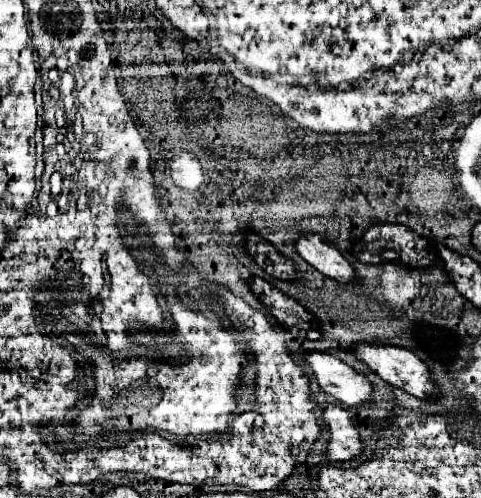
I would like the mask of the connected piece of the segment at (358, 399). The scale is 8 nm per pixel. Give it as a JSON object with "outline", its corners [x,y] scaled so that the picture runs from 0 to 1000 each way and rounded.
{"outline":[[[647,707],[634,715],[634,727],[647,735],[659,771],[705,807],[751,815],[775,803],[771,767],[713,723],[676,707]]]}

